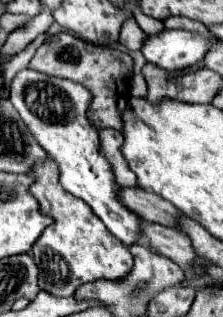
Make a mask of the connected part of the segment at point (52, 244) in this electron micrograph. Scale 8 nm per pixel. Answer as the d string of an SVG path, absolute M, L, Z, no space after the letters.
M46 160L46 164L36 164L34 170L36 182L32 184L32 194L38 198L42 212L52 216L56 222L50 224L38 238L38 242L32 248L34 262L40 270L38 274L38 286L40 290L54 294L54 296L74 296L80 284L96 282L96 280L122 280L132 270L132 254L126 246L122 246L120 240L114 240L110 232L106 232L106 226L94 212L90 212L90 206L84 200L78 200L66 192L58 178L60 170L52 160Z

